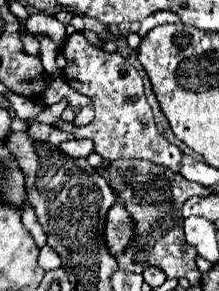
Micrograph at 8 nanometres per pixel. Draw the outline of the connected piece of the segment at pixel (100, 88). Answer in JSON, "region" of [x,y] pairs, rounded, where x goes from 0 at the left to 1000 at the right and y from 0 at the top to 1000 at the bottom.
{"region":[[[342,110],[315,124],[279,179],[306,199],[297,227],[297,275],[324,302],[352,316],[406,330],[425,344],[425,378],[434,378],[434,412],[406,433],[324,433],[315,419],[269,419],[269,447],[333,454],[352,474],[406,474],[434,488],[434,522],[470,536],[479,550],[689,550],[735,570],[781,577],[790,591],[817,591],[817,557],[826,557],[826,515],[763,488],[726,454],[699,419],[689,364],[671,357],[662,316],[653,316],[653,275],[626,254],[626,241],[534,179],[498,186],[470,165],[416,158],[370,110]]]}

